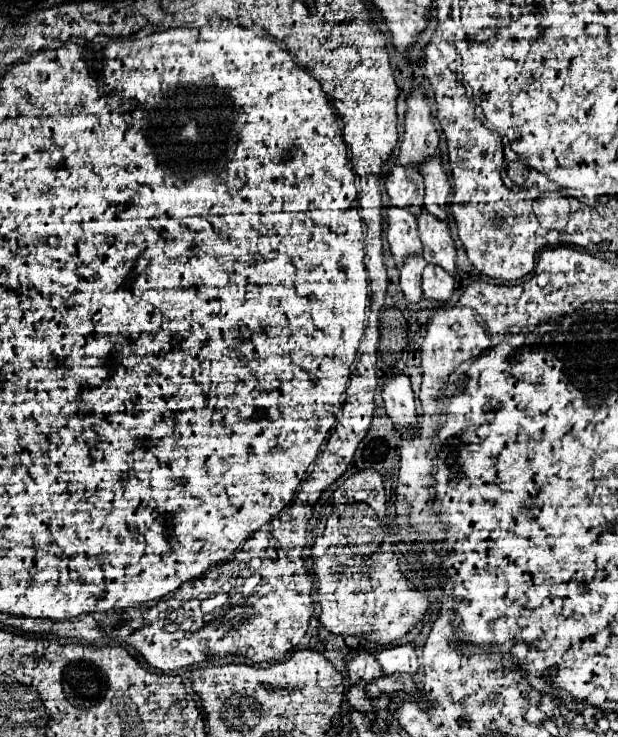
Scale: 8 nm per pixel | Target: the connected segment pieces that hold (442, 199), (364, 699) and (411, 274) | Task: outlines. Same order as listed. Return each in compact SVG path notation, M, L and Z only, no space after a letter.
M426 157L424 163L420 163L420 173L424 175L424 185L426 185L426 195L424 195L424 207L440 217L442 221L448 219L446 203L450 195L450 183L446 177L446 171L440 163L438 157Z
M352 685L348 691L348 705L352 705L356 711L364 711L364 713L372 713L372 705L370 705L370 697L364 693L364 685Z
M408 255L400 265L400 287L408 303L416 303L422 297L420 279L422 279L424 267L426 267L426 261L422 255Z

